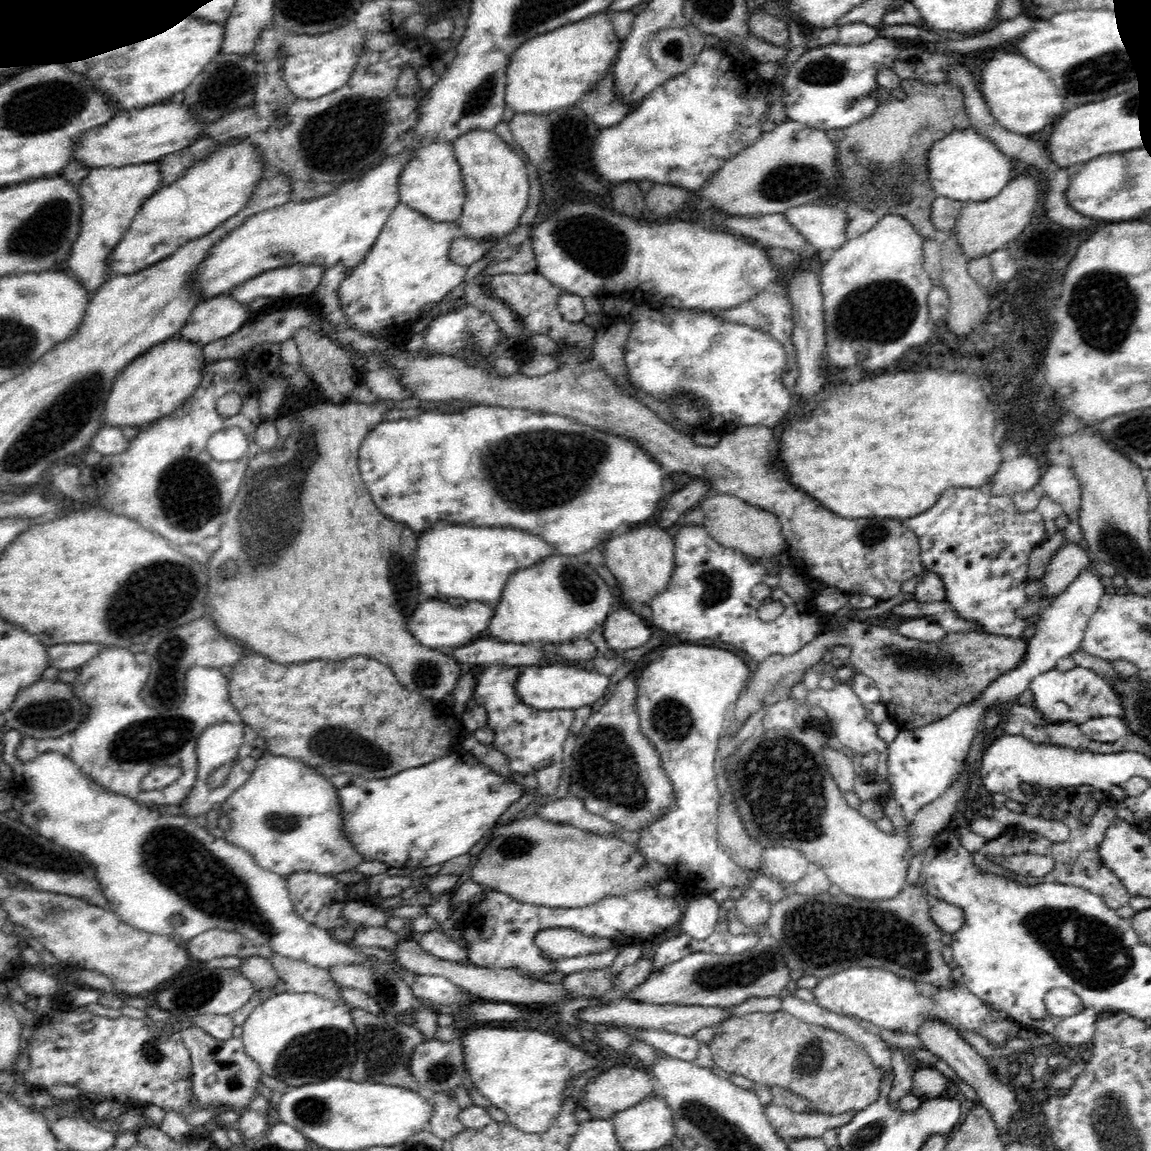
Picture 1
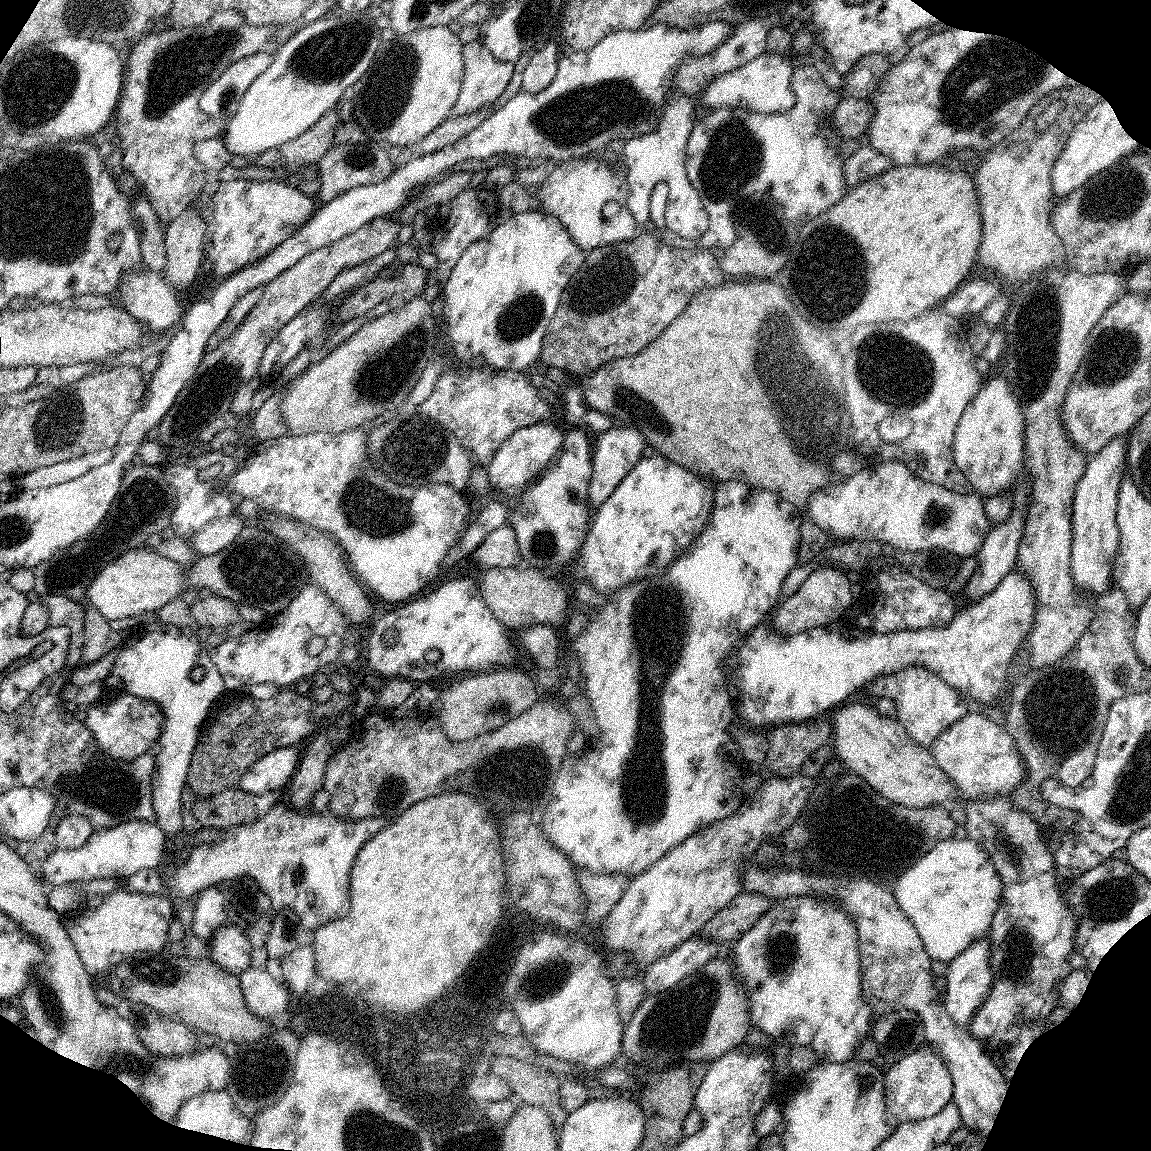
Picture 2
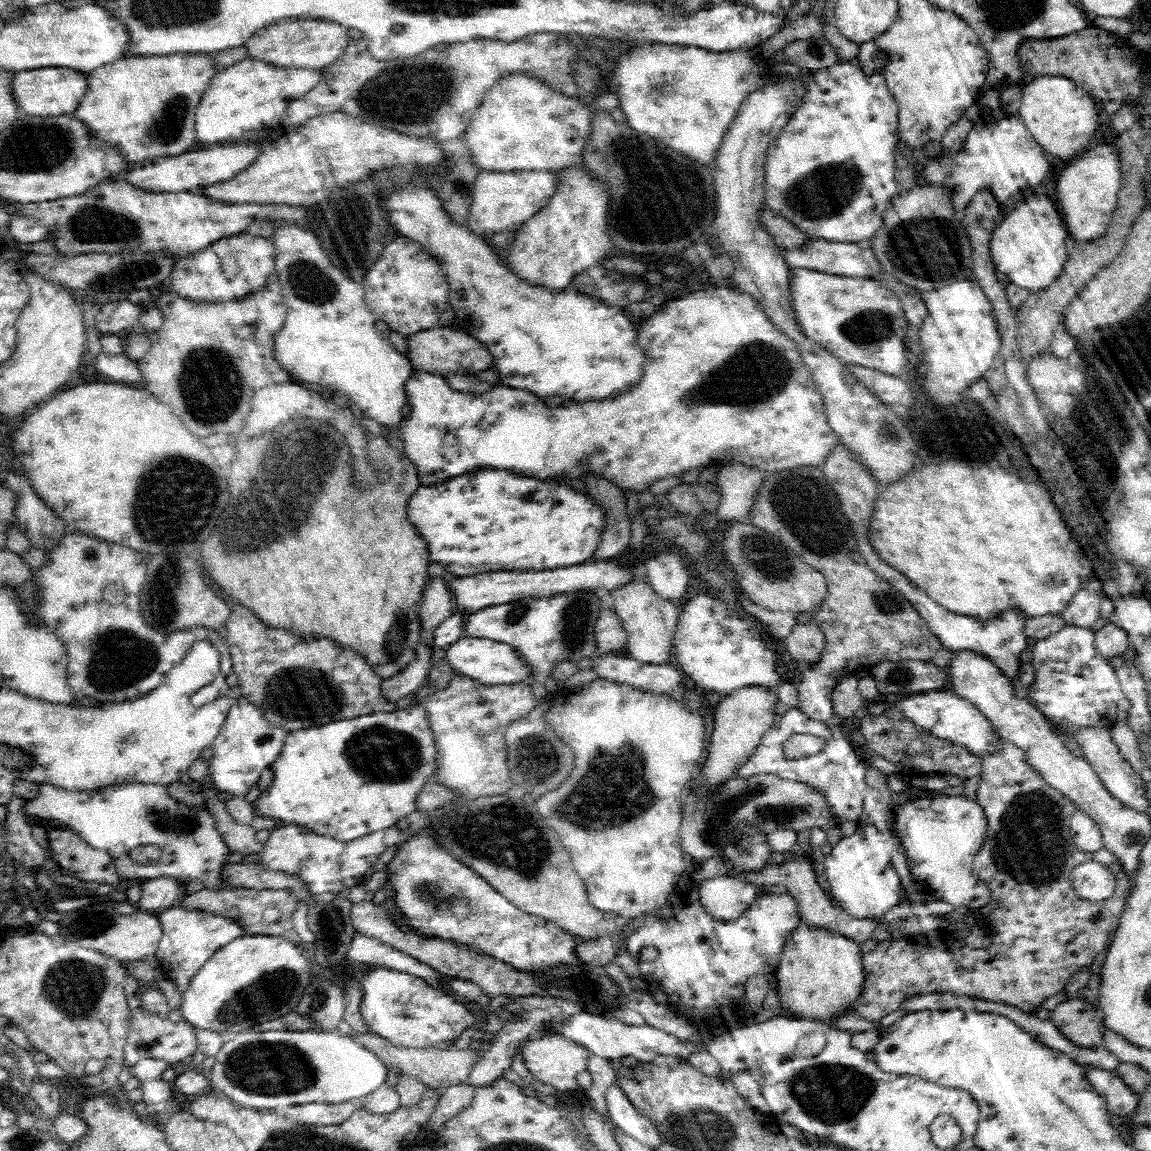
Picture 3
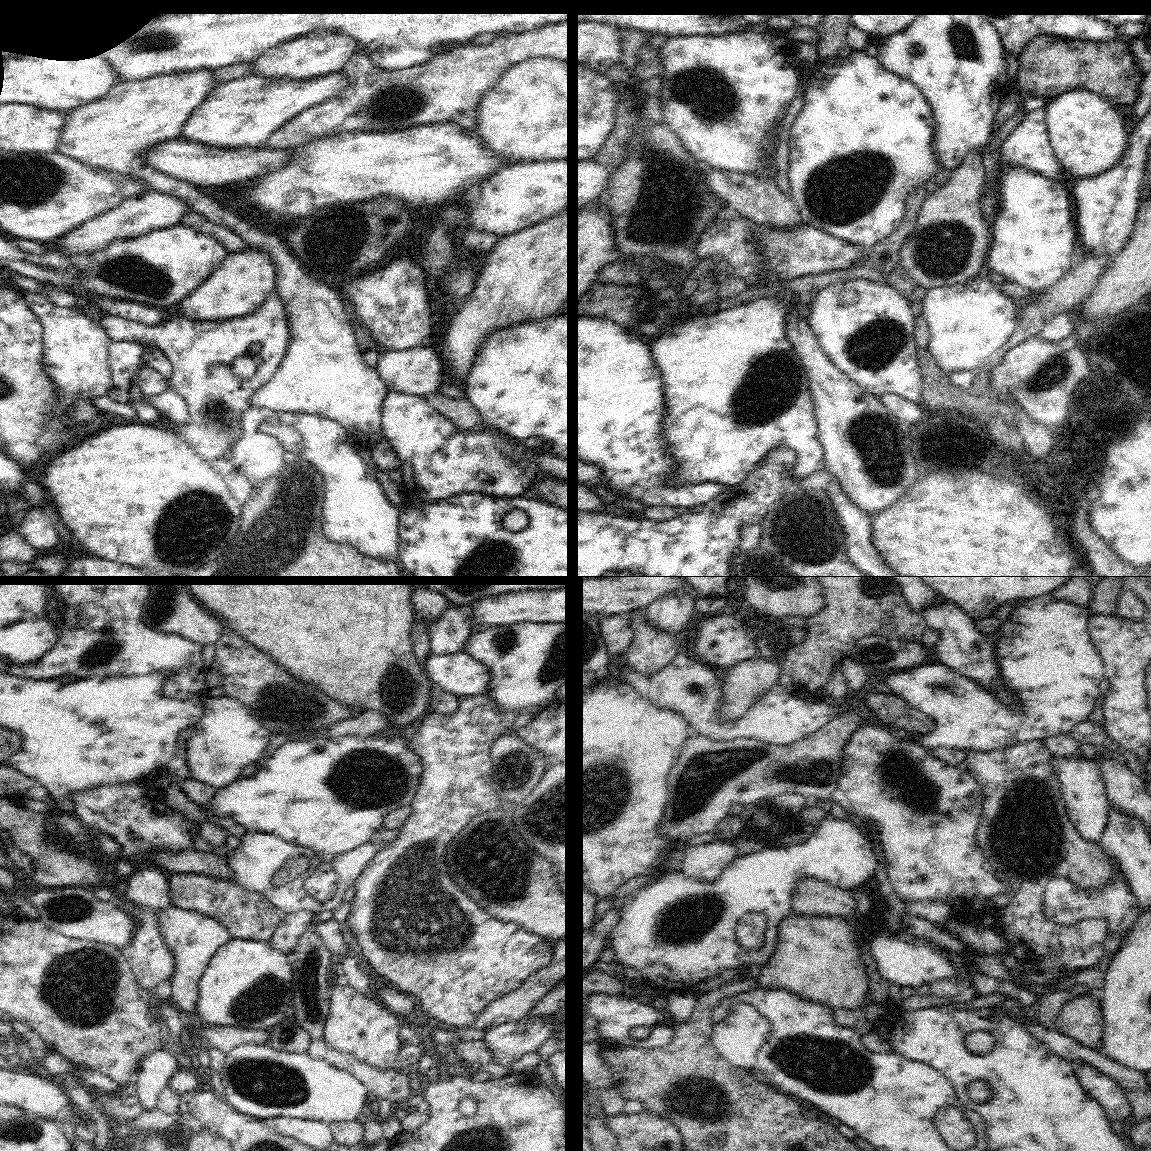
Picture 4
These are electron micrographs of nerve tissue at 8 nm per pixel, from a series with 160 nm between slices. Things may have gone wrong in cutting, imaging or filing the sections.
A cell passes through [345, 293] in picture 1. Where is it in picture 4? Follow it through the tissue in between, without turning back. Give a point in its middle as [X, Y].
[520, 196]

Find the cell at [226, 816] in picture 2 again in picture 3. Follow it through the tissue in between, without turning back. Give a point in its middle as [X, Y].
[1028, 857]

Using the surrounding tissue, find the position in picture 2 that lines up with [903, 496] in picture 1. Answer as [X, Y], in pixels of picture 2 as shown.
[393, 857]

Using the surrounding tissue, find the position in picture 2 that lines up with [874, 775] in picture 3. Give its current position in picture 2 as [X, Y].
[243, 693]

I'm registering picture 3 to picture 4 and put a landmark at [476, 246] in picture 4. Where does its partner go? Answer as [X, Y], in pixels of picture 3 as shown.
[483, 237]

